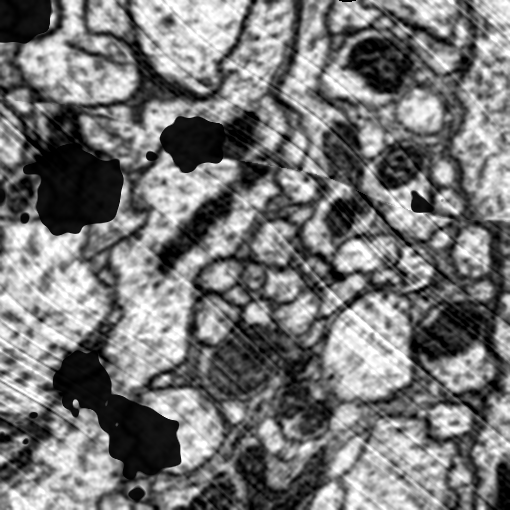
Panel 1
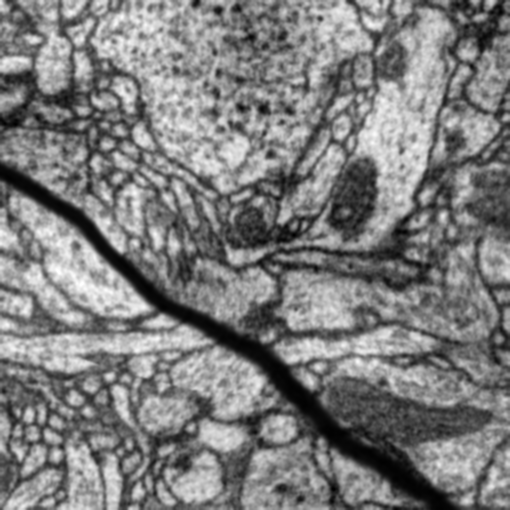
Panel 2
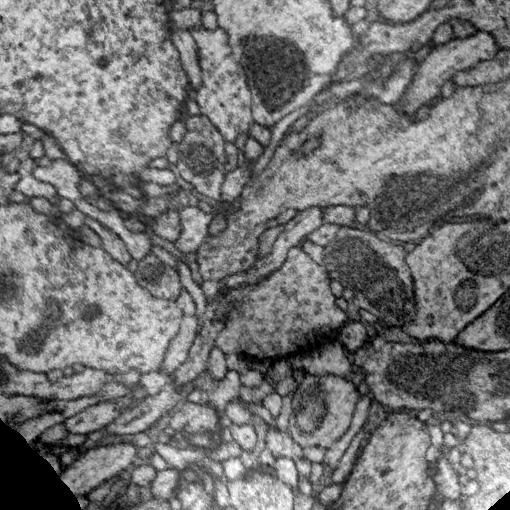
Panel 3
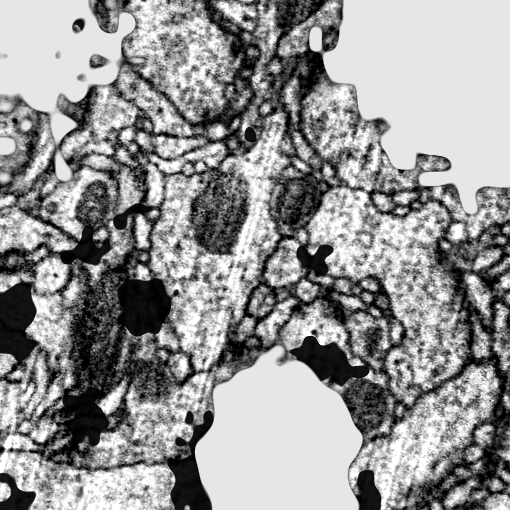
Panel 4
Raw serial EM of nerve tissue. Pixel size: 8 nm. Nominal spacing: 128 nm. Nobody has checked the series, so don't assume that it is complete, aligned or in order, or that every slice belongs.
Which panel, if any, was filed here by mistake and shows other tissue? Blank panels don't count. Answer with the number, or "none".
1

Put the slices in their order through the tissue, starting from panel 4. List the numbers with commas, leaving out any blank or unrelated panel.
4, 3, 2

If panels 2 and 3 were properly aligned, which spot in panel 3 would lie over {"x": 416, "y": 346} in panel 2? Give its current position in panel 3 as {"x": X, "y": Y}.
{"x": 409, "y": 105}

